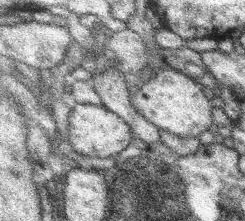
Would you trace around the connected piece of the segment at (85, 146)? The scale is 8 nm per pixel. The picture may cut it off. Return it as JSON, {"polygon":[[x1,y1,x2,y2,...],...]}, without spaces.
{"polygon":[[77,104,71,113,69,141,74,149,82,155,87,155,94,161,103,157,113,157,121,154,135,140,135,130,130,122,120,114,114,113,106,106]]}

